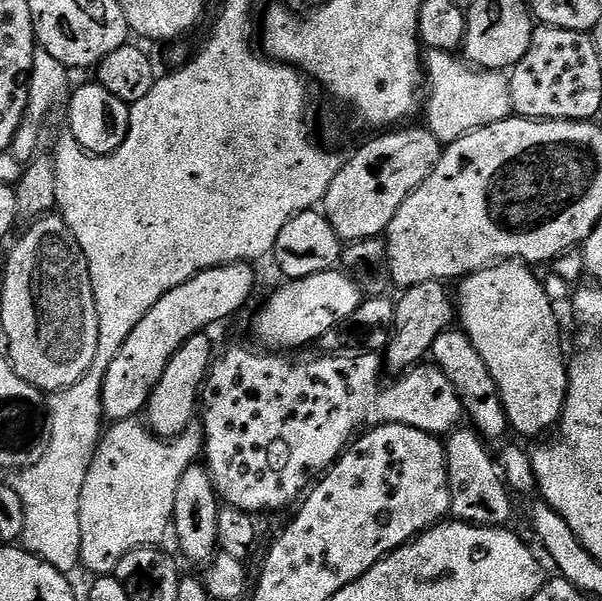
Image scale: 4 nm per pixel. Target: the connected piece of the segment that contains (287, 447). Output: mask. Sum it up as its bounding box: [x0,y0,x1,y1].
[200,346,463,516]

